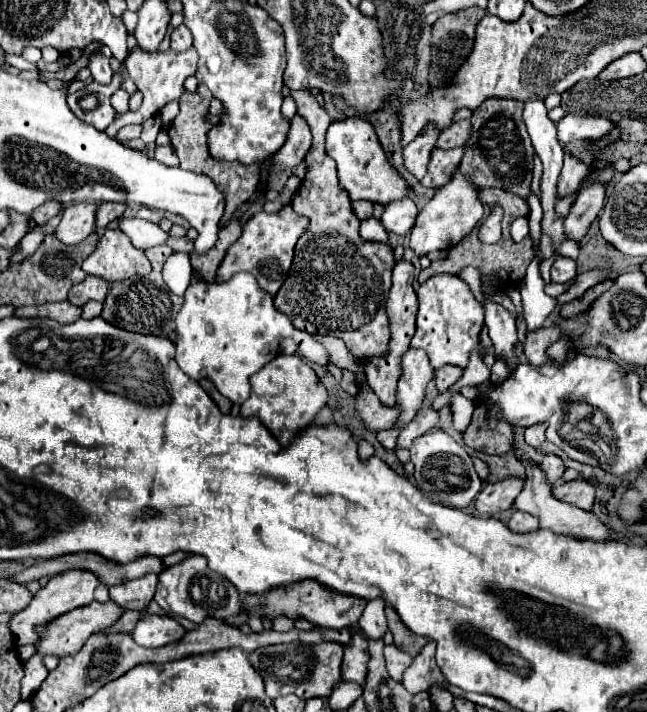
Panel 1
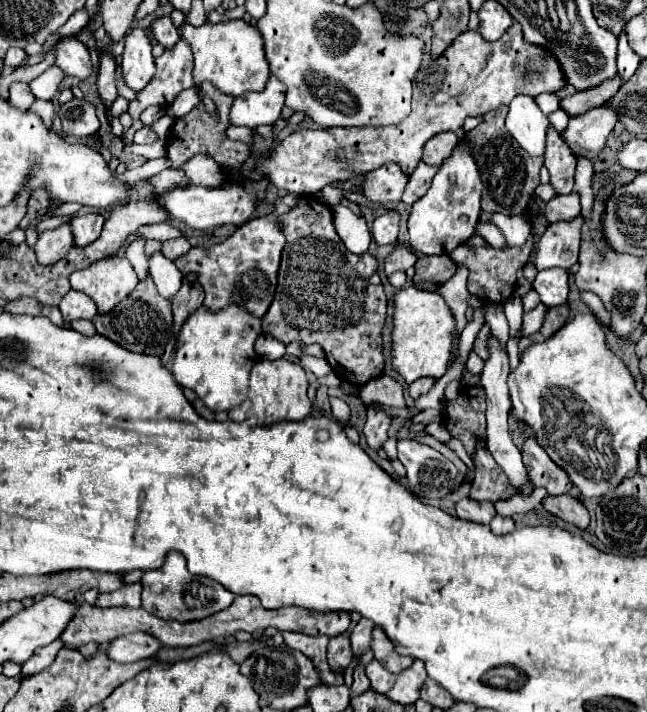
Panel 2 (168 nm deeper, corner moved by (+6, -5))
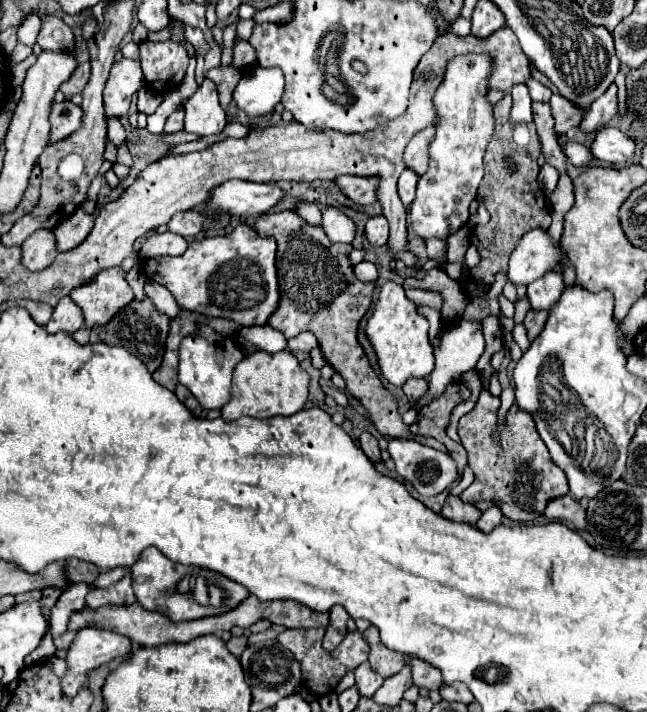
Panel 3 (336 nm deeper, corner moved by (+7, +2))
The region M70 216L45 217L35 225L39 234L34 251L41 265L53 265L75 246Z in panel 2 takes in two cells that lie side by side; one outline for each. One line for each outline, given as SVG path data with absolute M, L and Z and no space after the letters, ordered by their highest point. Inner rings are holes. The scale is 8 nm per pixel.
M70 216L45 217L37 222L37 225L35 225L35 231L36 233L41 234L45 230L51 230L57 228L57 226L62 223L70 222L70 218Z
M71 222L62 223L57 228L39 234L34 251L41 265L53 265L63 259L75 246Z

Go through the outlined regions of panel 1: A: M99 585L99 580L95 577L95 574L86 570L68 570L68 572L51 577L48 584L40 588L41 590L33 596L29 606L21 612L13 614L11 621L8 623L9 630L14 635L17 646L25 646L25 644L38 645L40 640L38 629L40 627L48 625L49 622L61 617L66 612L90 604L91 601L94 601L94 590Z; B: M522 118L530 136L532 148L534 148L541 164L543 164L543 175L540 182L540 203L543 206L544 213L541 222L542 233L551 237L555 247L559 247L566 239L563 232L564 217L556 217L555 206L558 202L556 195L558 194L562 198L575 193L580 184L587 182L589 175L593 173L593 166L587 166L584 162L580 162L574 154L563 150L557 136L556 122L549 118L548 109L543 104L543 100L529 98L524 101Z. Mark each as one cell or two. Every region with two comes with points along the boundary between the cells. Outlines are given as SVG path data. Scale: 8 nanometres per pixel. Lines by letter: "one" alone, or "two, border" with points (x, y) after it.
A: one
B: two, border (564, 151), (556, 184), (557, 193)

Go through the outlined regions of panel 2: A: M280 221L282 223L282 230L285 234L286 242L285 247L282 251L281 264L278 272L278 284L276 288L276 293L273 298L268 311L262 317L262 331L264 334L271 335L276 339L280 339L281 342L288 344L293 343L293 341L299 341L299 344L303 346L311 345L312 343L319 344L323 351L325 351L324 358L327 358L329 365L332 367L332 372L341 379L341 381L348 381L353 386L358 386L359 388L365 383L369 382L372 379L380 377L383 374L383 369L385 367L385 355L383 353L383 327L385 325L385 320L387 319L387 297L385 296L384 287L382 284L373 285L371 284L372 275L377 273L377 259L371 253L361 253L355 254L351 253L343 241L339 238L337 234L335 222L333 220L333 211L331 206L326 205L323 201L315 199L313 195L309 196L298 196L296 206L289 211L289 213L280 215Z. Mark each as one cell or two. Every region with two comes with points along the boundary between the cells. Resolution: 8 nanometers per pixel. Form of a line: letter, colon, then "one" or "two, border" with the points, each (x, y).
A: one

